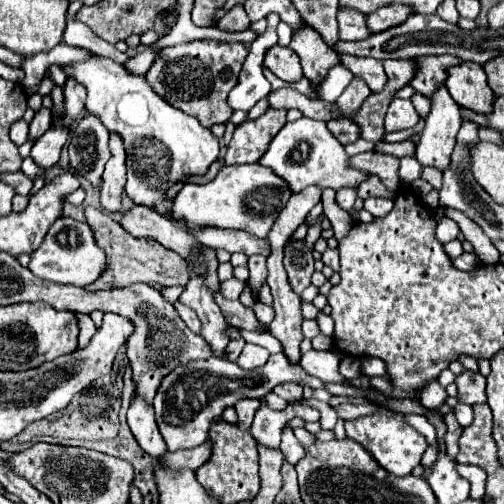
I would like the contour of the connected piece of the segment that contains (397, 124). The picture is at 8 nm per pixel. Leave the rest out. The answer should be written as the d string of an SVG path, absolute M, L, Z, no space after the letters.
M394 98L388 112L386 112L386 120L384 120L384 128L386 132L394 132L394 130L404 130L404 128L414 128L418 124L420 116L416 114L414 106L410 100L402 100L402 98Z

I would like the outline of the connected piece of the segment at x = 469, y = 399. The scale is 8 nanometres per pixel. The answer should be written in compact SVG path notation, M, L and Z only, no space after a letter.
M462 372L456 378L456 386L458 386L458 400L464 404L480 404L486 402L486 378L480 372Z

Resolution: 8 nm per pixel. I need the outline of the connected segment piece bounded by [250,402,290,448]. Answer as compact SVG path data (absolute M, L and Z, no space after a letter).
M264 402L260 404L260 408L256 410L256 416L254 416L254 422L252 422L252 436L268 446L268 448L278 448L278 442L276 442L276 430L280 432L284 428L284 424L288 422L290 418L284 418L282 412L278 410L272 410L270 406L266 406Z

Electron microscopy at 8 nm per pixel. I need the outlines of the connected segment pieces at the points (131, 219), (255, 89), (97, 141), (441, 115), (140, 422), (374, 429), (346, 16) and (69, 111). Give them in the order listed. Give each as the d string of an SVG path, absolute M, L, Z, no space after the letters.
M134 206L130 212L122 216L122 228L136 238L152 238L160 242L164 248L174 250L184 260L192 256L192 248L202 248L198 240L188 234L186 228L172 222L170 218L160 216L156 210L148 206Z
M266 28L250 46L250 54L242 66L238 86L230 92L228 105L234 111L249 111L259 100L268 96L270 82L262 74L264 52L276 44L276 28Z
M86 114L70 140L70 166L78 176L86 178L94 190L102 184L104 164L110 158L108 138L110 134L102 122L96 116Z
M442 86L432 96L432 110L416 144L416 158L422 166L432 166L444 172L450 166L450 154L460 130L460 108Z
M132 396L130 408L128 408L128 426L144 452L148 452L154 458L166 452L164 438L160 436L154 420L152 404L144 404L144 400L140 400L138 396Z
M380 408L378 412L372 412L368 416L360 416L356 420L348 420L344 422L346 428L346 436L350 440L358 440L360 446L364 446L364 450L368 450L368 454L390 474L394 476L406 476L410 474L410 470L420 464L420 458L424 454L424 450L428 448L426 438L416 432L402 414L396 414L392 410Z
M340 6L336 18L338 18L340 40L364 40L370 36L366 26L366 16L362 12Z
M66 80L64 84L64 104L66 104L66 116L62 120L58 120L60 124L72 124L74 118L78 118L80 114L84 114L84 100L86 100L86 92L80 84L76 84L74 80Z

